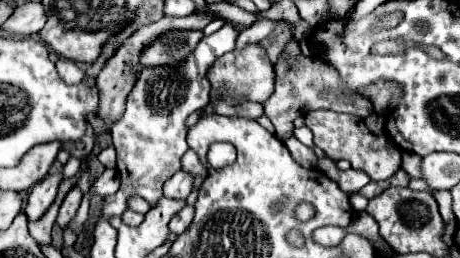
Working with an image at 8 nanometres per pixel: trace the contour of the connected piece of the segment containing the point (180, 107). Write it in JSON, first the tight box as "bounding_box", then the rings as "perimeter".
{"bounding_box":[101,22,239,218],"perimeter":[[[227,22],[219,32],[205,36],[181,66],[143,68],[139,82],[133,86],[127,98],[125,116],[111,128],[121,188],[117,194],[105,198],[101,210],[103,218],[121,216],[127,210],[127,196],[133,196],[133,192],[145,198],[151,208],[157,206],[159,198],[163,196],[163,184],[179,170],[179,160],[189,148],[185,142],[187,116],[209,104],[211,86],[207,80],[207,70],[215,62],[215,58],[235,48],[237,36],[239,30]]]}

